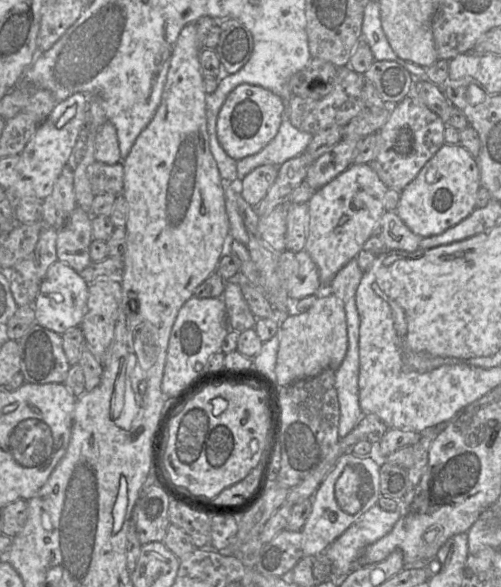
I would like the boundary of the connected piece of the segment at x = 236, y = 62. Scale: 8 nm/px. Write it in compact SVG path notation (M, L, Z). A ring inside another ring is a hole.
M226 18L219 25L222 32L214 50L220 59L223 74L233 74L251 57L253 37L249 29L237 19Z

